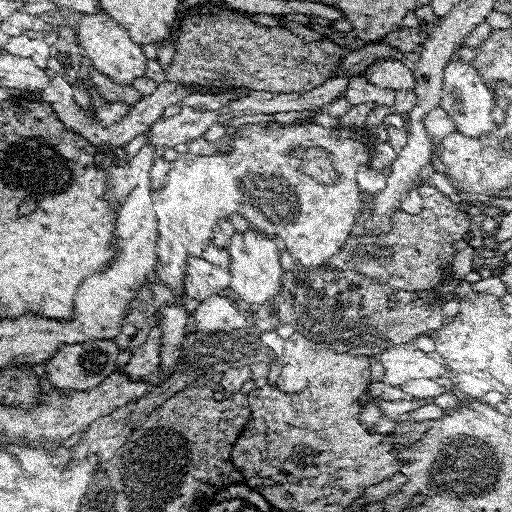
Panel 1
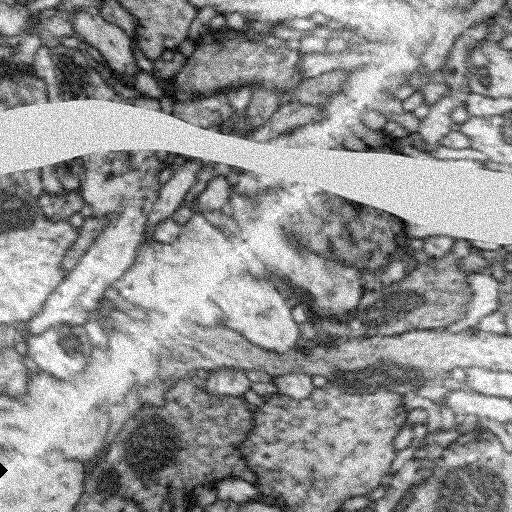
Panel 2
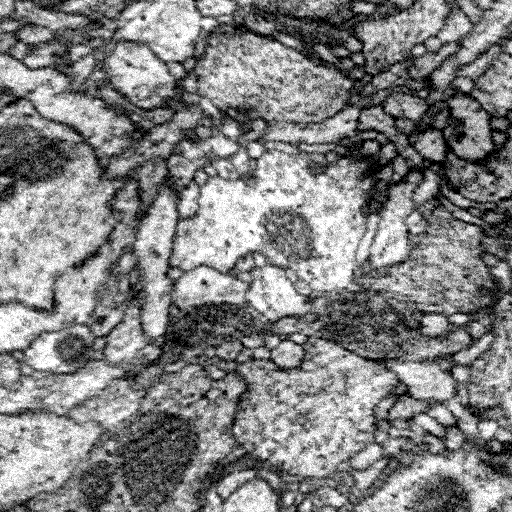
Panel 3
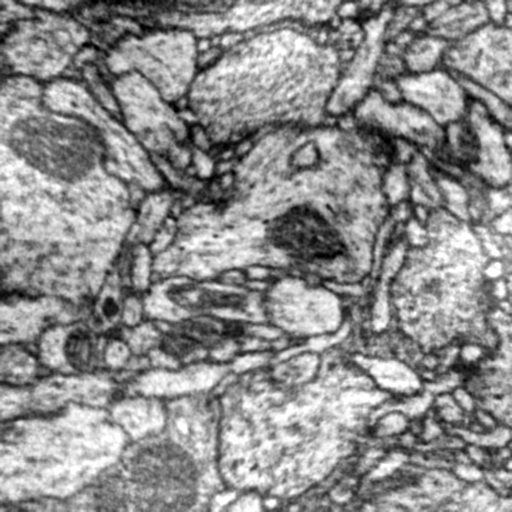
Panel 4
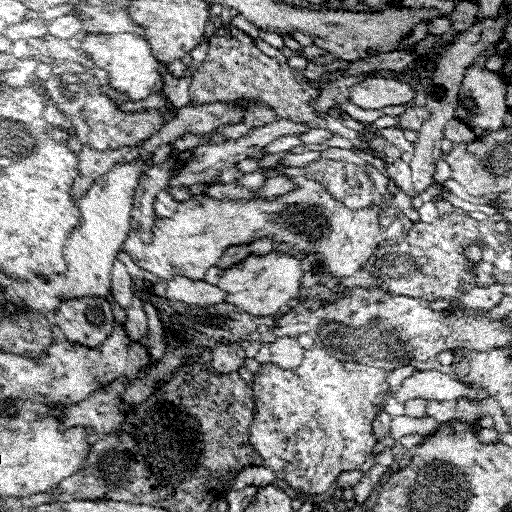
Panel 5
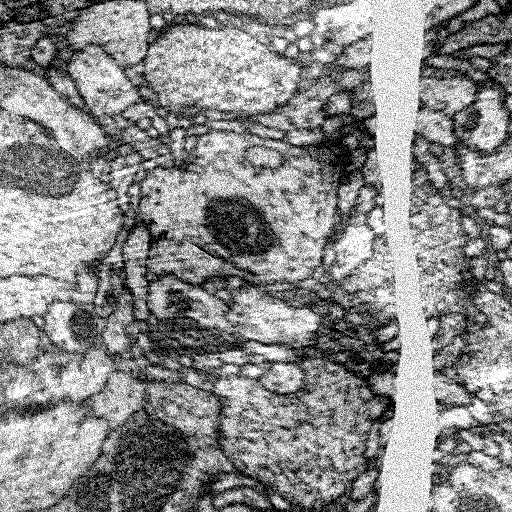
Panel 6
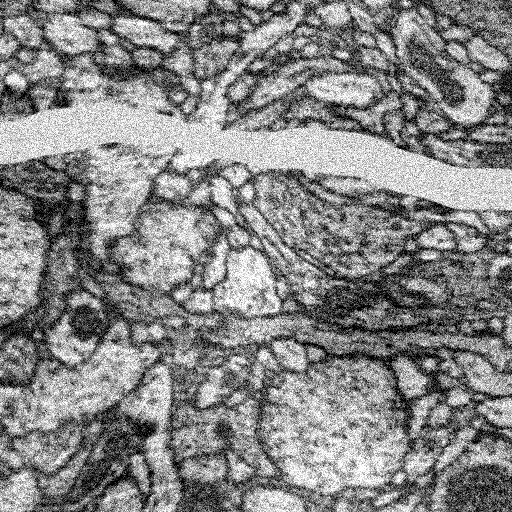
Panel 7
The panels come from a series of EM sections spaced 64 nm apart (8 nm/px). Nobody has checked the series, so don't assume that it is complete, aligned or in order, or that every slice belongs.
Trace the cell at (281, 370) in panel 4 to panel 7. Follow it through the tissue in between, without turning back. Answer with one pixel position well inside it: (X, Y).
(291, 354)

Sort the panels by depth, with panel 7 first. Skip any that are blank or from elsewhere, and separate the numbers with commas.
7, 2, 5, 1, 3, 6, 4

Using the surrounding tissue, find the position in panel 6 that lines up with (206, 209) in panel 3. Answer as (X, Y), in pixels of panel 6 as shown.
(145, 200)

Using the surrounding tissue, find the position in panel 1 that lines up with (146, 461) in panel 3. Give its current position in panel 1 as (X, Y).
(148, 481)

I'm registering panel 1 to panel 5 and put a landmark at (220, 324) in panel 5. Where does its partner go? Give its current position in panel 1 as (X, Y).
(239, 347)

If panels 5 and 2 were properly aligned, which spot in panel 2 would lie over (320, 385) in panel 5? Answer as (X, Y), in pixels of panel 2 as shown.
(331, 418)

